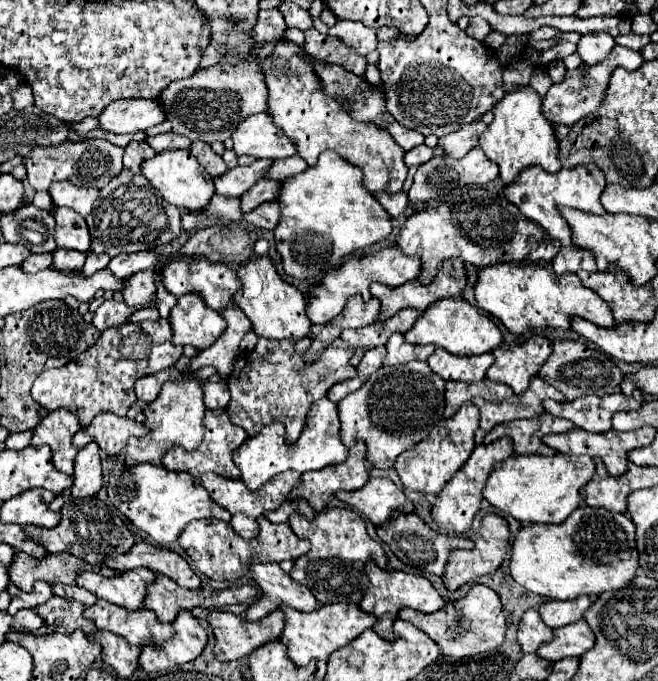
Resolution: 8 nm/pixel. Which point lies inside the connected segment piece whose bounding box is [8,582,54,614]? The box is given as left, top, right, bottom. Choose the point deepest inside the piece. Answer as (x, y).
(42, 592)

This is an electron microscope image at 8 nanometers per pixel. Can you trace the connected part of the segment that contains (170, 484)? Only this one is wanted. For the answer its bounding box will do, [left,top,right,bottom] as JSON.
[108,464,230,546]

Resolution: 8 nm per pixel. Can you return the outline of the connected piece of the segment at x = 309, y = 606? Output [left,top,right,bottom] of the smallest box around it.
[248,564,320,622]

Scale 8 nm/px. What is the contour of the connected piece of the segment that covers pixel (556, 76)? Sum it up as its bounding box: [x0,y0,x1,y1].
[548,60,566,82]

